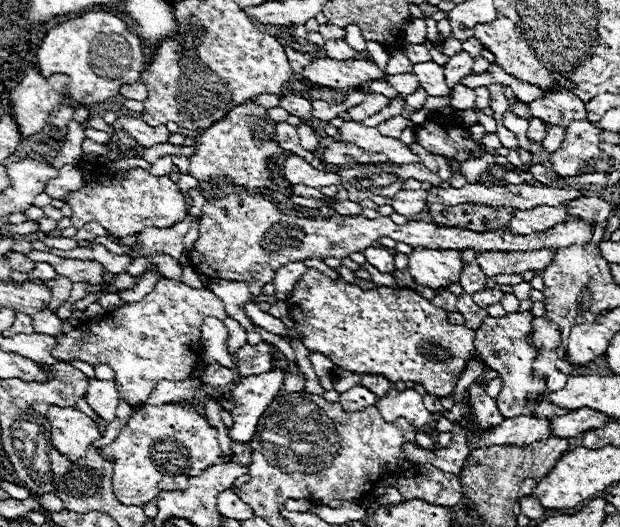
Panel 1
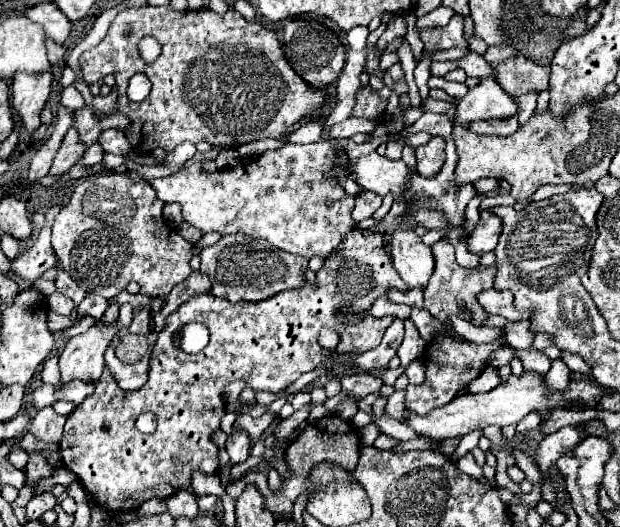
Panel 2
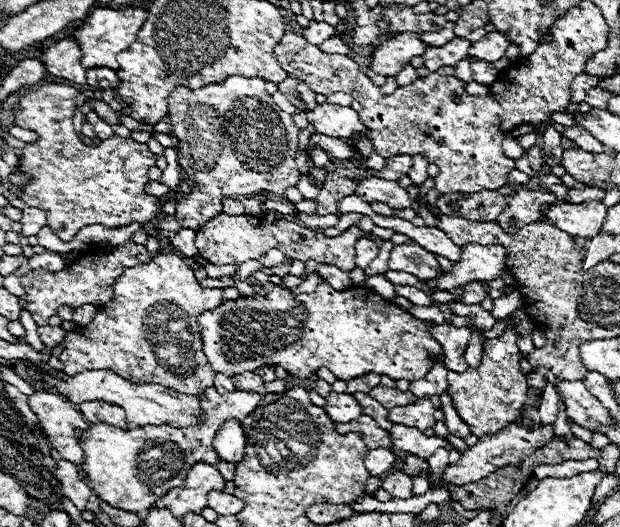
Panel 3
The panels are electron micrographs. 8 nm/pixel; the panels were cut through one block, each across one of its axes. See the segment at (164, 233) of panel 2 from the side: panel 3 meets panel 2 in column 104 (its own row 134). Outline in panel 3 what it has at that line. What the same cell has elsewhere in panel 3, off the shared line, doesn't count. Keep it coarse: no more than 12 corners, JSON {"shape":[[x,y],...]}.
{"shape":[[260,78],[168,96],[190,230],[298,182],[298,128]]}

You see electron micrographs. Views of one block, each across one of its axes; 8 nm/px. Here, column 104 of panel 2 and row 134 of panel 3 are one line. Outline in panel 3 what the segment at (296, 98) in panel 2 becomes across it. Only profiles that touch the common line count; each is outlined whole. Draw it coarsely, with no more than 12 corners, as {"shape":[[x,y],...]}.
{"shape":[[78,90],[20,96],[20,200],[70,242],[82,226],[146,224],[156,154],[74,134]]}

